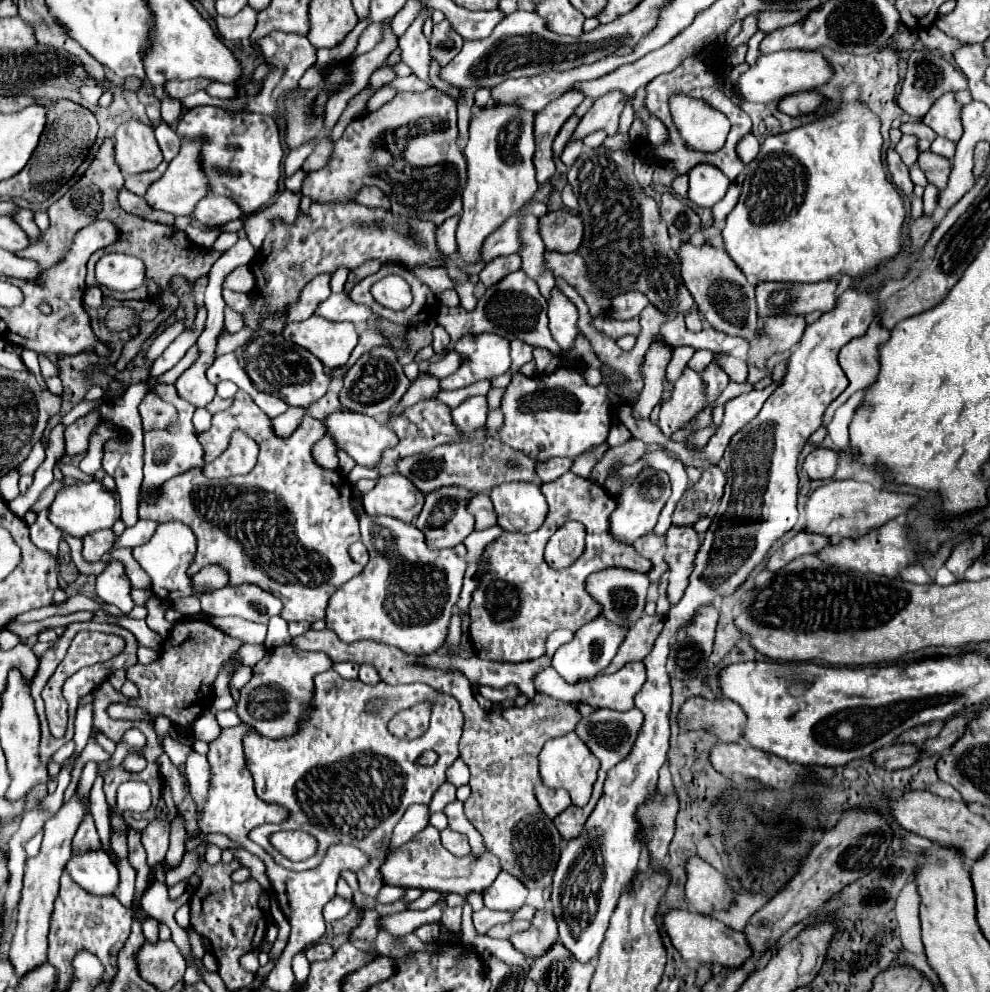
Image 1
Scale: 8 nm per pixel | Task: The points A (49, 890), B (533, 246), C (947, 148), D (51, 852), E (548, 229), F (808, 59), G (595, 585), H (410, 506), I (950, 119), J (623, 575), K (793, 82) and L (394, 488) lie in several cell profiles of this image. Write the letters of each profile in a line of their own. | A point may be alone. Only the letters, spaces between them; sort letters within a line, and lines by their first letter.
A D
B
C
E
F K
G J
H L
I

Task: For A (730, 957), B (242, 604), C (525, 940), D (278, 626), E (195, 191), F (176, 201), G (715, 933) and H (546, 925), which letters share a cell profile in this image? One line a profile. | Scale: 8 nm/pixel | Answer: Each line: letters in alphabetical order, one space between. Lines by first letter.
A G
B
C H
D
E F

